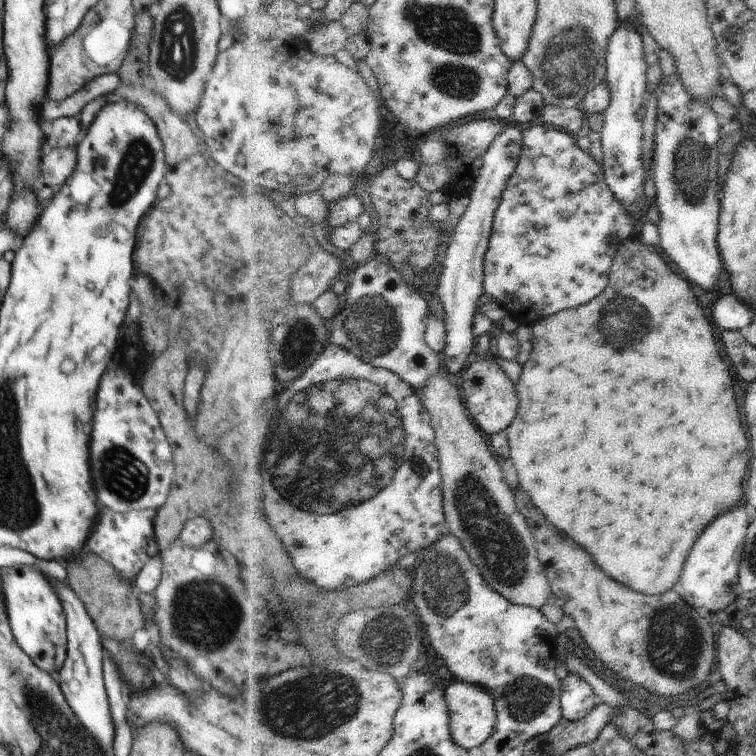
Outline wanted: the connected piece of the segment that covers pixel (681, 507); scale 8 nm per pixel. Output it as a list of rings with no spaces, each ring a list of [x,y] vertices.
[[[630,241],[620,246],[608,290],[605,290],[602,296],[598,296],[598,300],[592,300],[590,304],[578,308],[566,309],[535,325],[536,350],[532,362],[528,366],[525,364],[524,378],[520,379],[517,386],[519,396],[522,398],[520,414],[512,426],[507,428],[511,444],[511,460],[518,470],[520,486],[526,491],[530,490],[534,504],[538,504],[542,512],[546,512],[552,524],[556,524],[566,534],[574,536],[578,544],[588,548],[588,552],[596,556],[598,564],[612,578],[647,595],[665,595],[672,590],[680,582],[684,574],[684,564],[690,558],[690,548],[696,542],[696,538],[702,534],[702,530],[714,518],[742,503],[740,501],[740,498],[743,498],[742,482],[750,462],[748,454],[750,442],[746,438],[738,414],[738,402],[730,370],[720,358],[718,348],[714,344],[712,324],[706,320],[704,312],[700,310],[696,296],[690,288],[690,282],[680,274],[682,274],[680,270],[662,251],[656,252],[650,245]]]

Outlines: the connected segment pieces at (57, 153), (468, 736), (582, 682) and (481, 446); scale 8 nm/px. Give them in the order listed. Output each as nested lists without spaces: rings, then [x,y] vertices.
[[[48,148],[41,162],[41,176],[45,186],[62,186],[77,165],[77,148]]]
[[[458,681],[446,690],[446,696],[453,716],[453,737],[459,745],[468,750],[474,750],[482,746],[497,731],[499,723],[497,698],[488,689]]]
[[[571,673],[562,682],[563,717],[574,722],[591,715],[601,702],[593,684],[578,673]]]
[[[445,372],[434,375],[425,384],[422,396],[437,428],[449,517],[447,532],[461,538],[494,590],[514,604],[542,610],[553,598],[553,584],[539,556],[537,536],[518,506],[517,493],[510,488],[498,456],[486,442],[485,433],[468,416],[458,386],[448,380]]]

